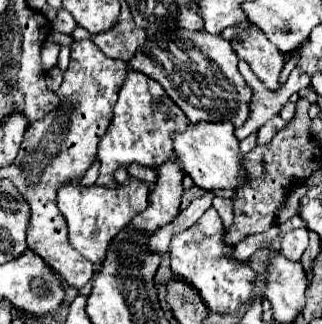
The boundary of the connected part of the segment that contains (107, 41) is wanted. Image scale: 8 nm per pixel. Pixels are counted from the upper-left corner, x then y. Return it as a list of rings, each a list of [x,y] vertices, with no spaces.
[[[117,21],[109,31],[103,31],[101,35],[99,33],[91,35],[89,31],[77,27],[73,31],[73,41],[77,41],[77,39],[89,39],[107,57],[127,61],[135,53],[135,49],[141,47],[141,41],[145,39],[145,31],[137,25],[133,25],[133,21]]]

